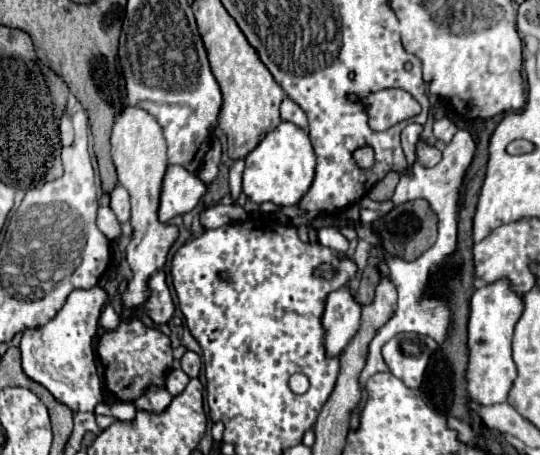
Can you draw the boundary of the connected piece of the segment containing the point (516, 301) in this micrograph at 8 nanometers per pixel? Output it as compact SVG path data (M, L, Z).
M498 280L474 292L470 304L470 324L468 324L468 392L472 400L480 406L490 406L508 400L512 382L516 380L516 366L512 360L512 332L518 322L524 304L522 298L510 290L506 280Z

